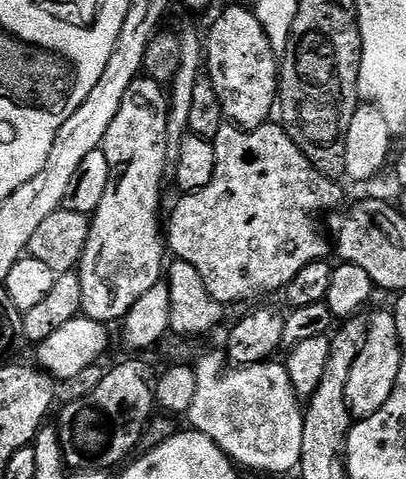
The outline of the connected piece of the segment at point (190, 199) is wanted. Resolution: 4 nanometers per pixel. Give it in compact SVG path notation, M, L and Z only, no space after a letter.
M274 121L251 131L243 131L242 128L233 125L223 125L220 133L216 133L212 142L216 153L216 173L212 173L212 181L208 181L208 185L204 185L204 189L185 192L181 196L182 200L175 205L174 212L170 215L170 223L168 219L164 227L164 239L168 244L169 254L174 259L188 261L188 265L192 265L196 269L196 273L200 273L200 277L204 277L204 285L208 289L208 293L215 301L223 305L238 303L241 299L250 299L253 295L260 294L261 291L281 292L290 284L292 277L296 277L296 273L300 273L300 269L304 269L304 265L321 263L327 258L326 254L331 254L331 240L324 234L323 228L322 231L318 228L318 218L322 214L325 216L343 206L339 184L315 169L312 161L308 161L308 157L304 157L304 153L292 141L292 137L288 137L286 130Z

